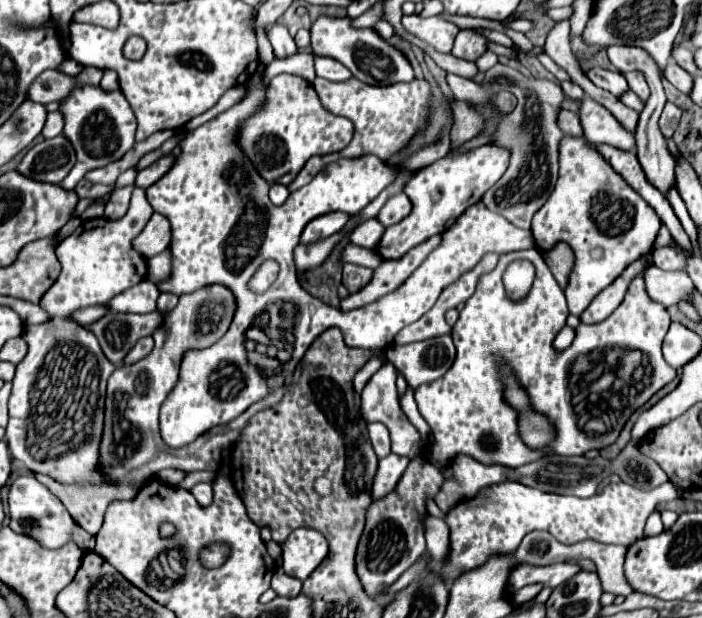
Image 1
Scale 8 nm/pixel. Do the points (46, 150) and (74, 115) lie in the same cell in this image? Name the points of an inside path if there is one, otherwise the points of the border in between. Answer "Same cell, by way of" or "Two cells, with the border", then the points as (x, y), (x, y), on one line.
Two cells, with the border (61, 184), (61, 181), (65, 180), (65, 177), (76, 163), (75, 148), (71, 141), (69, 141), (69, 138), (63, 134)

